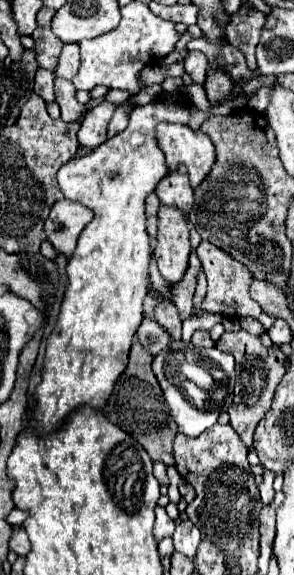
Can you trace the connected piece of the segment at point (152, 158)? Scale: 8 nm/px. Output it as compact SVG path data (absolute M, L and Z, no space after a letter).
M158 98L146 106L136 106L130 116L130 124L124 132L106 140L102 146L90 150L90 154L66 162L58 170L58 184L62 194L94 210L94 218L80 234L78 246L68 262L68 288L62 300L58 322L46 344L42 382L36 386L32 394L38 432L54 430L80 404L102 408L108 396L112 394L118 376L126 368L132 338L144 318L142 302L150 292L148 274L154 250L150 246L150 234L146 230L146 198L156 190L156 184L164 178L164 174L168 174L164 152L156 142L156 126L160 122L188 124L190 114L192 104L172 102L168 98Z

